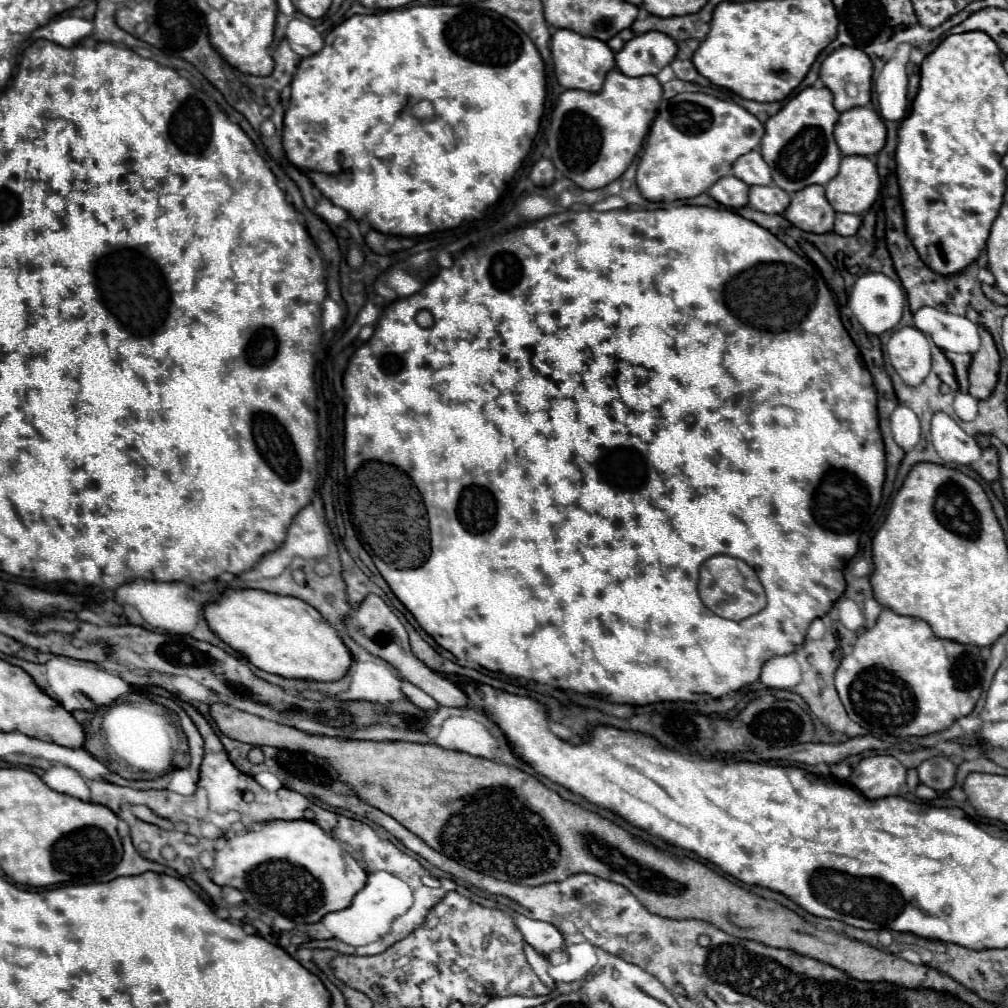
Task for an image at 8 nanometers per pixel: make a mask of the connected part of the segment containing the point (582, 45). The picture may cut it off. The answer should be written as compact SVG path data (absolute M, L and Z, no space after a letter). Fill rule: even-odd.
M557 30L553 34L551 54L553 54L557 82L565 90L573 88L573 90L585 90L585 92L599 92L603 88L607 72L615 68L615 54L605 42L579 36L577 32L571 32L571 30Z

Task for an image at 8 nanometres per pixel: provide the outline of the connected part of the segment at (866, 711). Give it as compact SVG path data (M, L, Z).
M883 610L877 624L857 638L853 652L841 660L835 674L837 694L853 722L873 736L925 736L949 728L957 718L971 714L981 696L981 658L985 648L965 646L951 640L933 638L923 620L897 616Z

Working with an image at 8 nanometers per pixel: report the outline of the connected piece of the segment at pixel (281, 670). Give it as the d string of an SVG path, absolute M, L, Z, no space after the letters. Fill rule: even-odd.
M227 590L221 600L205 606L209 628L253 666L291 680L341 680L353 654L337 630L307 602L263 590Z

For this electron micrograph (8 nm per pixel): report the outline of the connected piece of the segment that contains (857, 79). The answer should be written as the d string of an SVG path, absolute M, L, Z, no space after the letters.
M837 48L821 64L821 80L833 94L837 112L867 106L871 100L873 64L859 48Z

